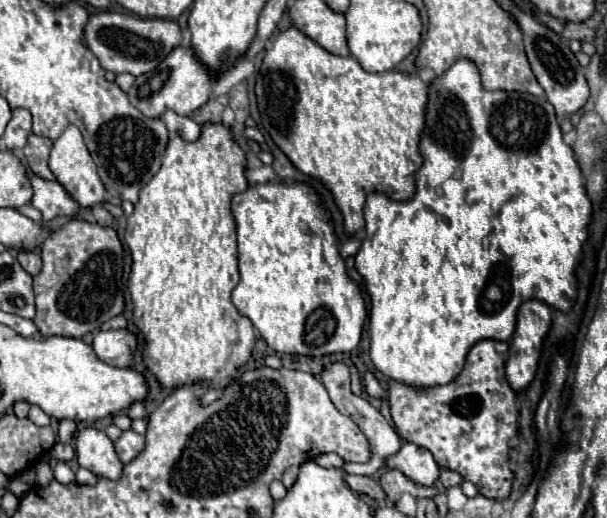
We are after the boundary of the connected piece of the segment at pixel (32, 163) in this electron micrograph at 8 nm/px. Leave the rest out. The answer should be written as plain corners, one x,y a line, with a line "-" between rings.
30,135
26,147
24,147
24,157
28,167
34,171
34,175
42,175
42,179
54,179
50,167
48,167
48,155
52,149
52,141
40,135

